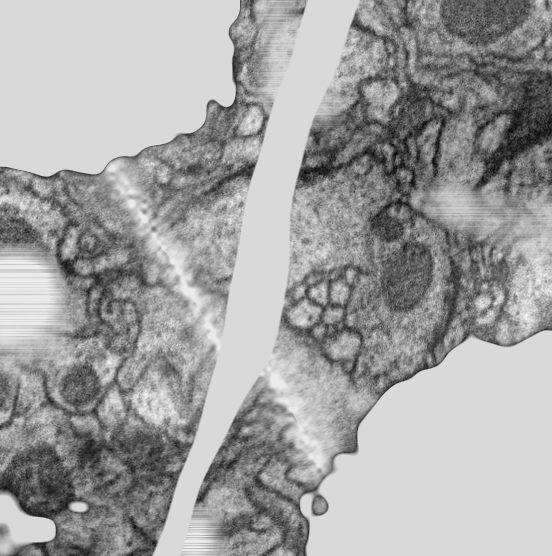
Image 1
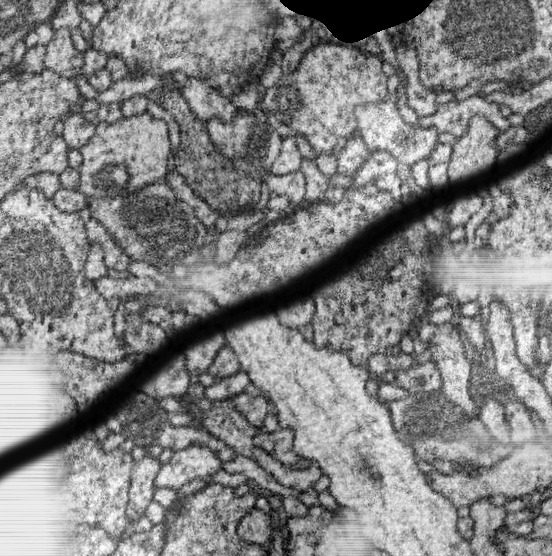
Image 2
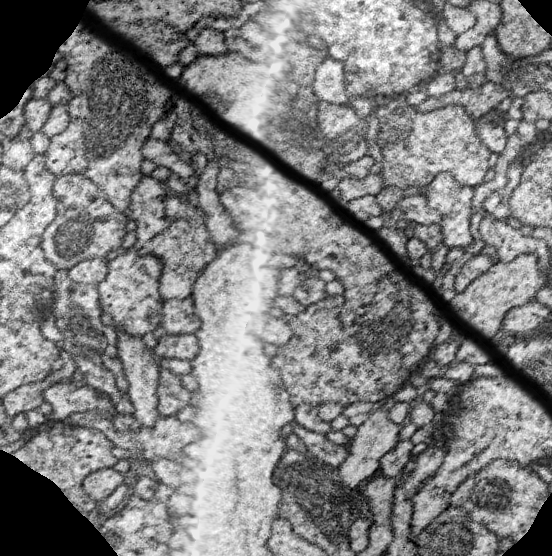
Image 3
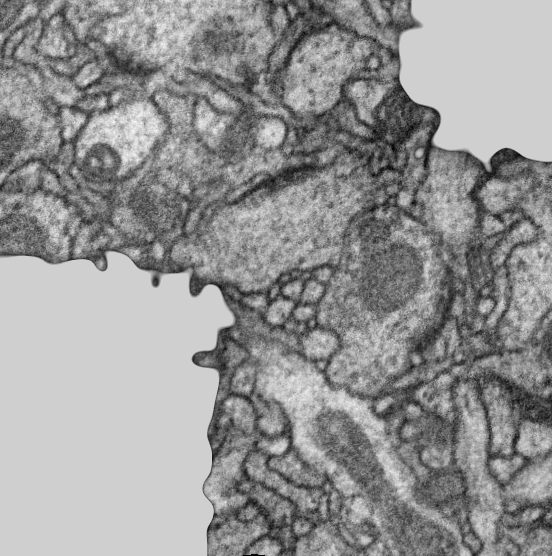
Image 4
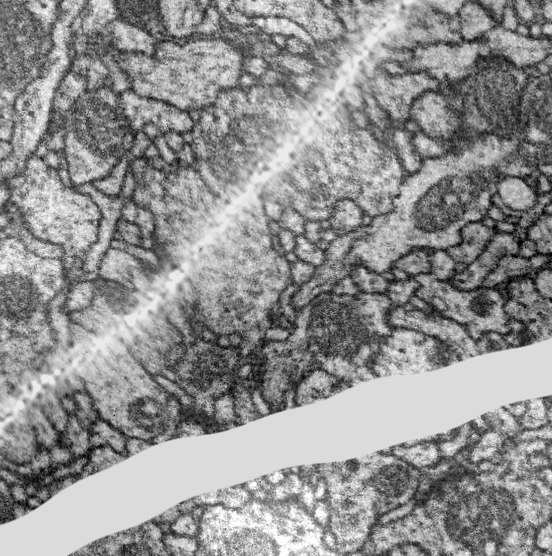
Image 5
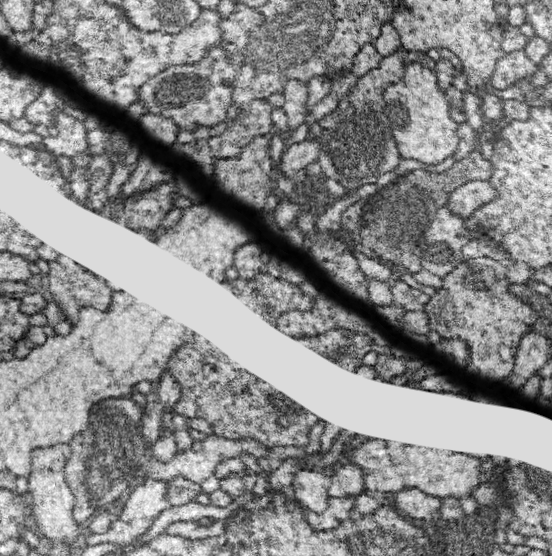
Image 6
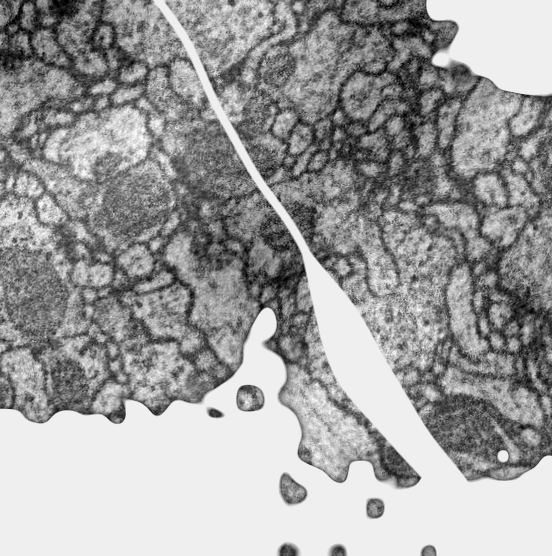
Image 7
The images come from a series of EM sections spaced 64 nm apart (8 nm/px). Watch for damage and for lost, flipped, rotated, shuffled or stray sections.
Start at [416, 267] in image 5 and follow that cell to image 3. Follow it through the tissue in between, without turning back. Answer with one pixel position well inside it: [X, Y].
[173, 397]

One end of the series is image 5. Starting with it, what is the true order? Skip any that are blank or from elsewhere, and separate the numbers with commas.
5, 4, 1, 2, 3, 6, 7

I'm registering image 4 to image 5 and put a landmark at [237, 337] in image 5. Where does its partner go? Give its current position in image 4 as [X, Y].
[193, 243]

